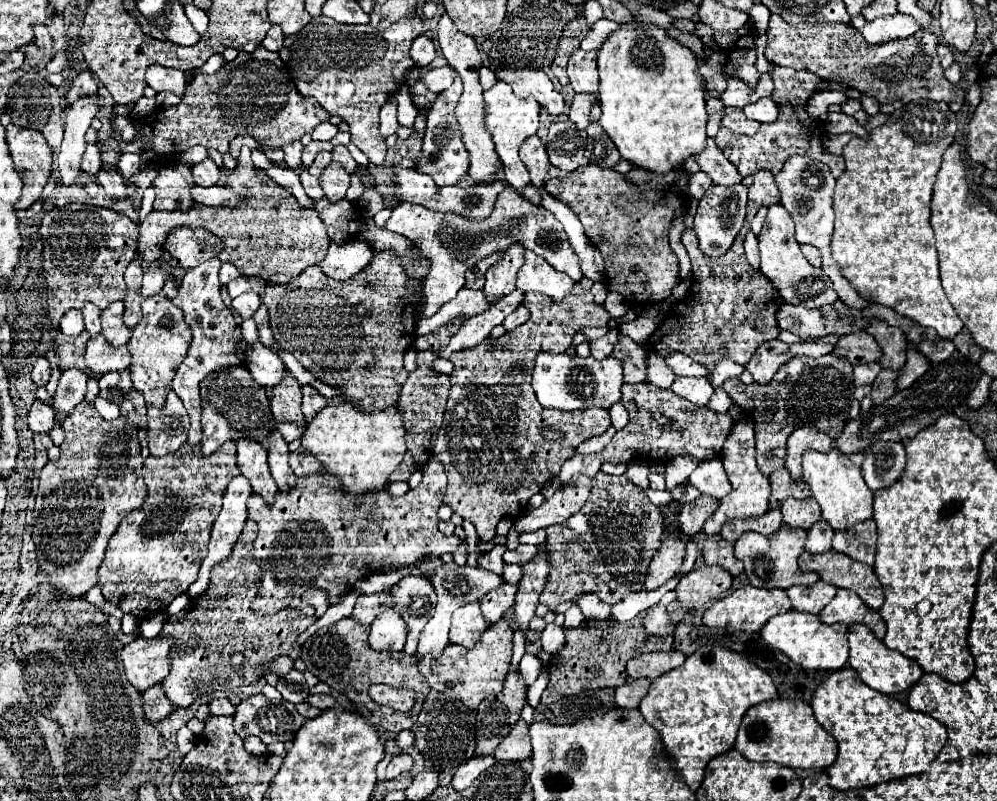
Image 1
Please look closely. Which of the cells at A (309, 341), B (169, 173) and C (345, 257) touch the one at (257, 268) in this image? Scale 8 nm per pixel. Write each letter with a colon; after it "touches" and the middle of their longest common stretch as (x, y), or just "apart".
A: touches (292, 278)
B: touches (174, 209)
C: touches (326, 254)

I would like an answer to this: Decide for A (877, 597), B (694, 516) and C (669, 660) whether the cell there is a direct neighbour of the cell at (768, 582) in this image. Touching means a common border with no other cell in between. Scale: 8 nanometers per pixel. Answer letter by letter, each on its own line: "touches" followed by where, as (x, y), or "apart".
A: touches (806, 571)
B: apart
C: apart

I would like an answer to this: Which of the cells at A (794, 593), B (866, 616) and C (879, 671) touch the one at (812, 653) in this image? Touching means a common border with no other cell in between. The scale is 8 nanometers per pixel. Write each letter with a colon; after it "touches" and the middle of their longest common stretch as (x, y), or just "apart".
A: touches (804, 611)
B: touches (832, 623)
C: touches (848, 643)

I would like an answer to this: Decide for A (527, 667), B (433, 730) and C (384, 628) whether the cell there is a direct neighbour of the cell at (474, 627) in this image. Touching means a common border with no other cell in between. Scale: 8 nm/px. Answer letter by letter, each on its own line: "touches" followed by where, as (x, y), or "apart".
A: apart
B: touches (480, 636)
C: apart

